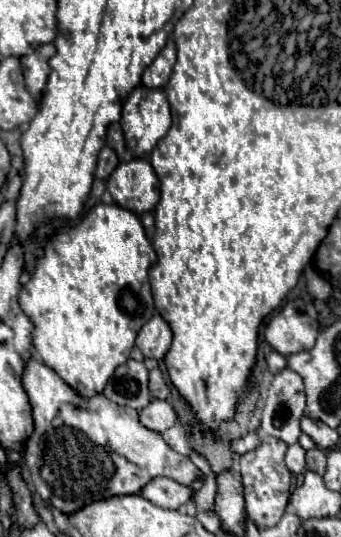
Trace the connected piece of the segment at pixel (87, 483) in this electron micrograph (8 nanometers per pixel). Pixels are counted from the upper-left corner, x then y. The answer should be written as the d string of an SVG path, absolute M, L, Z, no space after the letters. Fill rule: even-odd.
M32 358L26 364L22 384L30 396L32 416L36 426L34 434L26 442L24 462L30 474L30 484L34 486L36 494L52 508L64 514L74 514L96 500L138 494L156 476L168 476L182 486L192 486L198 477L205 478L190 462L188 456L178 454L164 442L162 434L148 430L140 422L138 412L132 410L130 406L118 406L116 402L110 402L106 396L94 396L90 400L80 398L68 384L62 382L62 378L52 368L44 366L36 358Z

